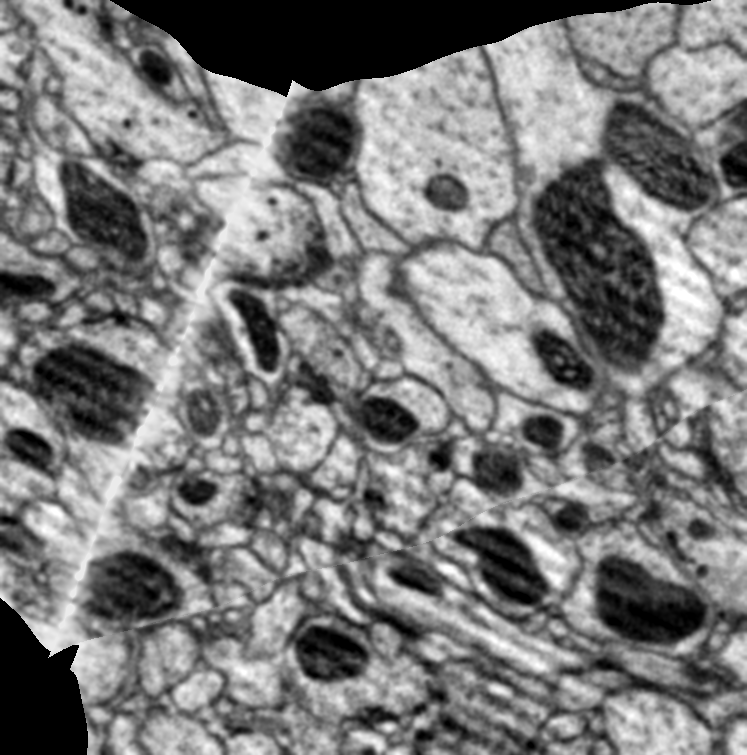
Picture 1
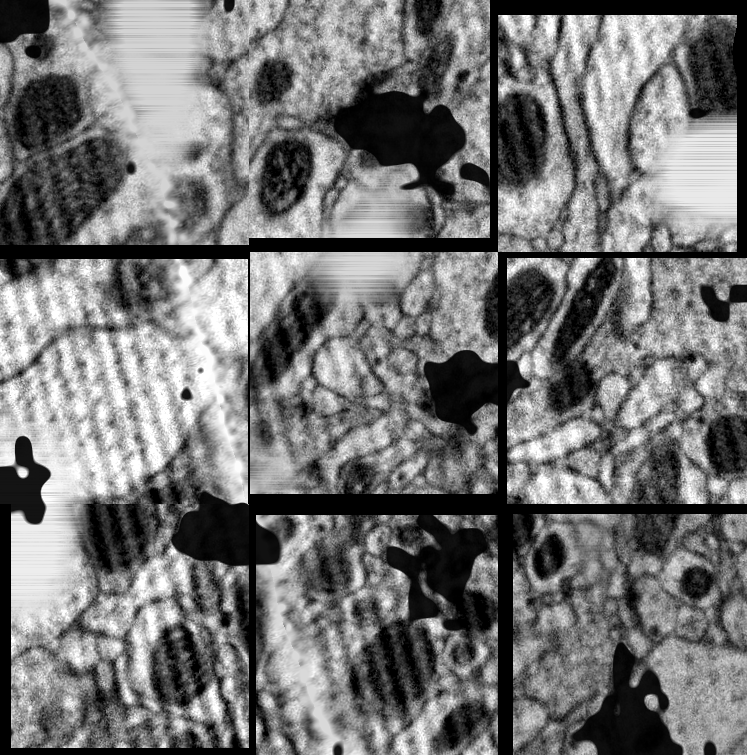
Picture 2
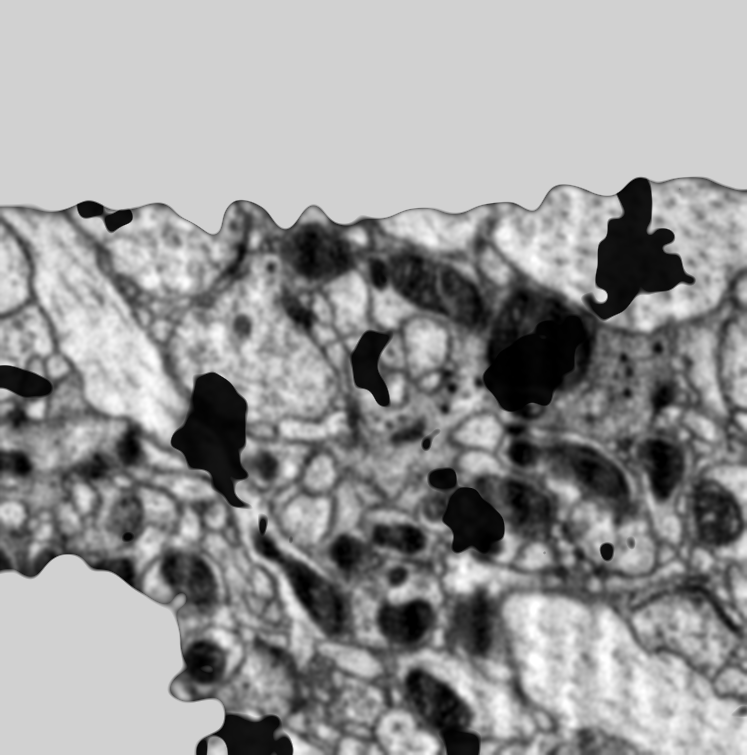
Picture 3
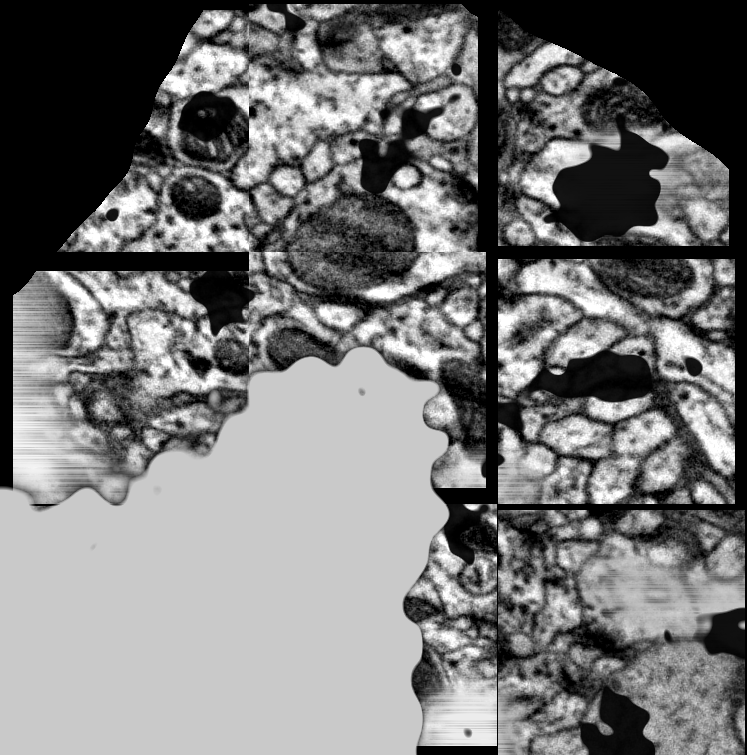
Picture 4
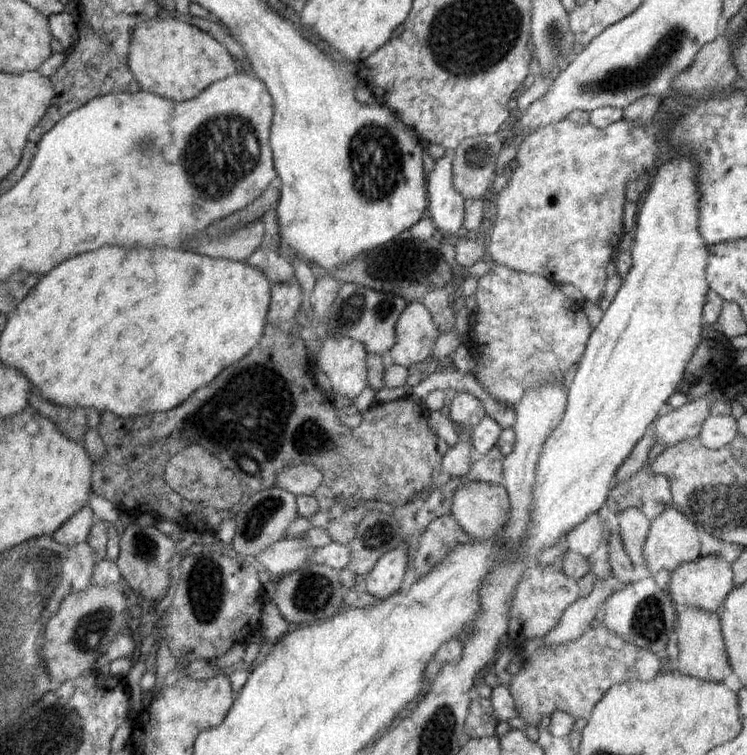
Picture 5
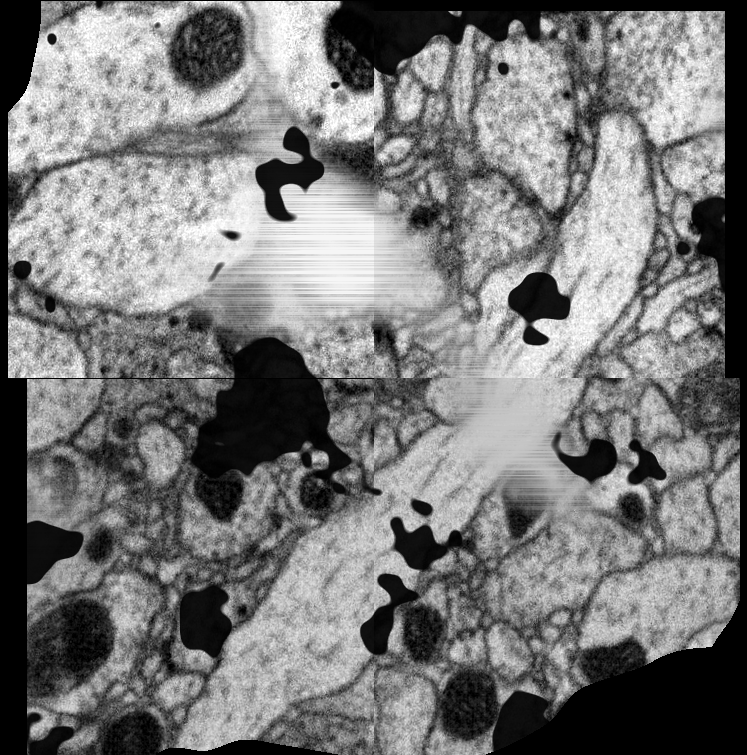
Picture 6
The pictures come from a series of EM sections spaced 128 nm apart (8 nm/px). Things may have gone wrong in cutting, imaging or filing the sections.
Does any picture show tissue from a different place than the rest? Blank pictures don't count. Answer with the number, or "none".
4

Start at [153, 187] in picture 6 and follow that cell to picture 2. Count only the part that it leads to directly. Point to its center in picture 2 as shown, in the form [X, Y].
[105, 410]

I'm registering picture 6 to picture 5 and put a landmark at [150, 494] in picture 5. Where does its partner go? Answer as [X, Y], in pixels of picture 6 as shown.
[168, 402]

